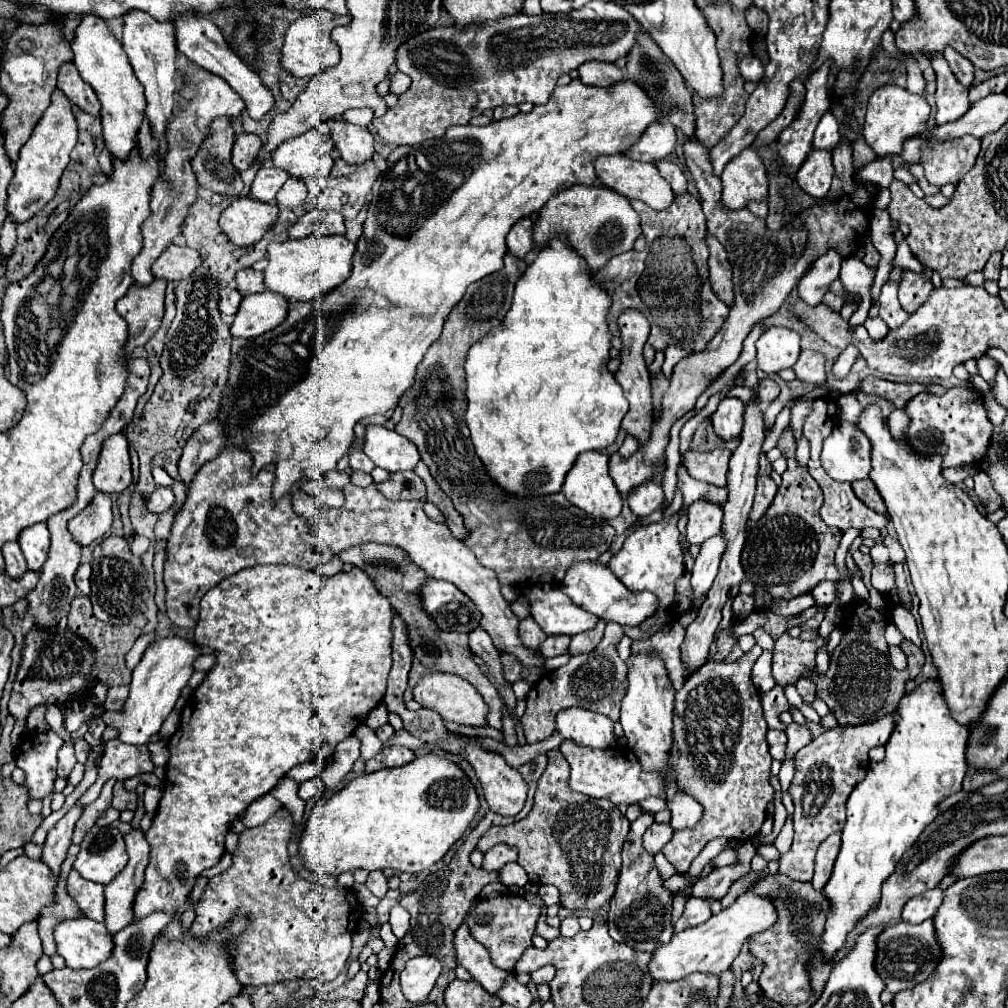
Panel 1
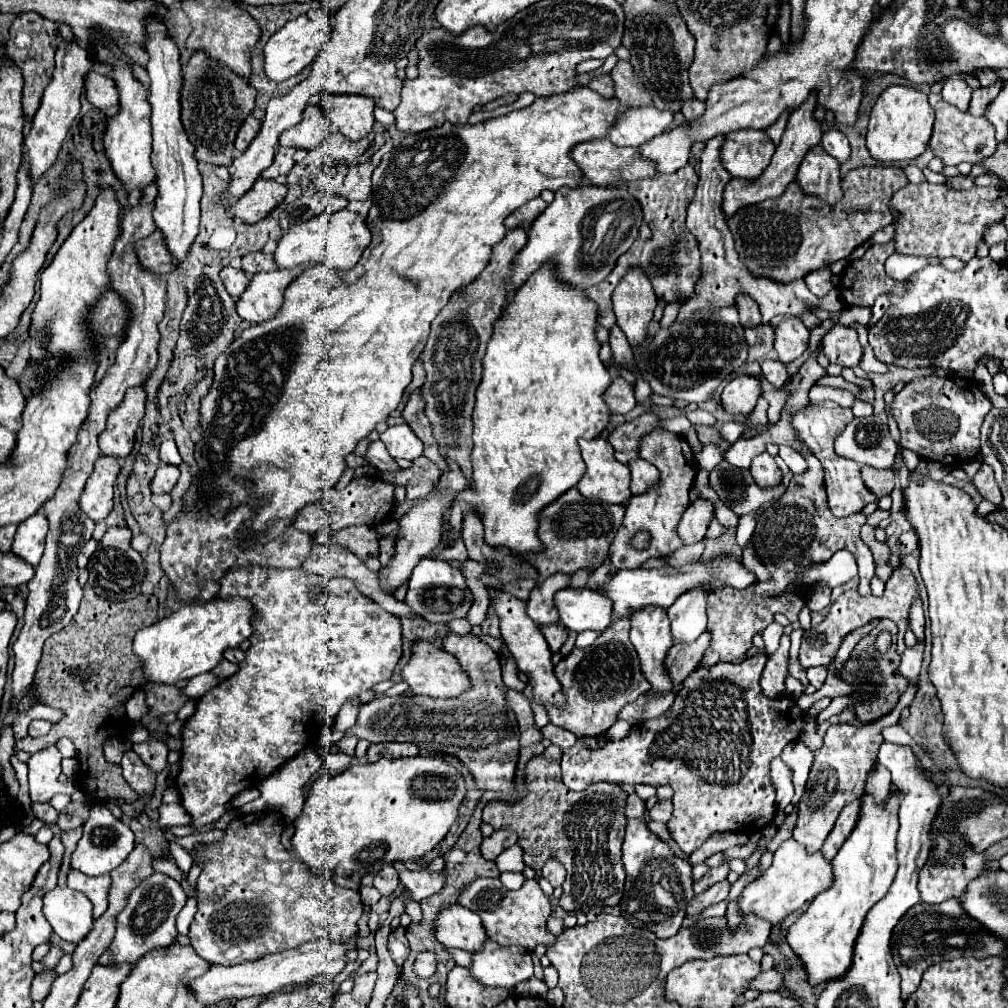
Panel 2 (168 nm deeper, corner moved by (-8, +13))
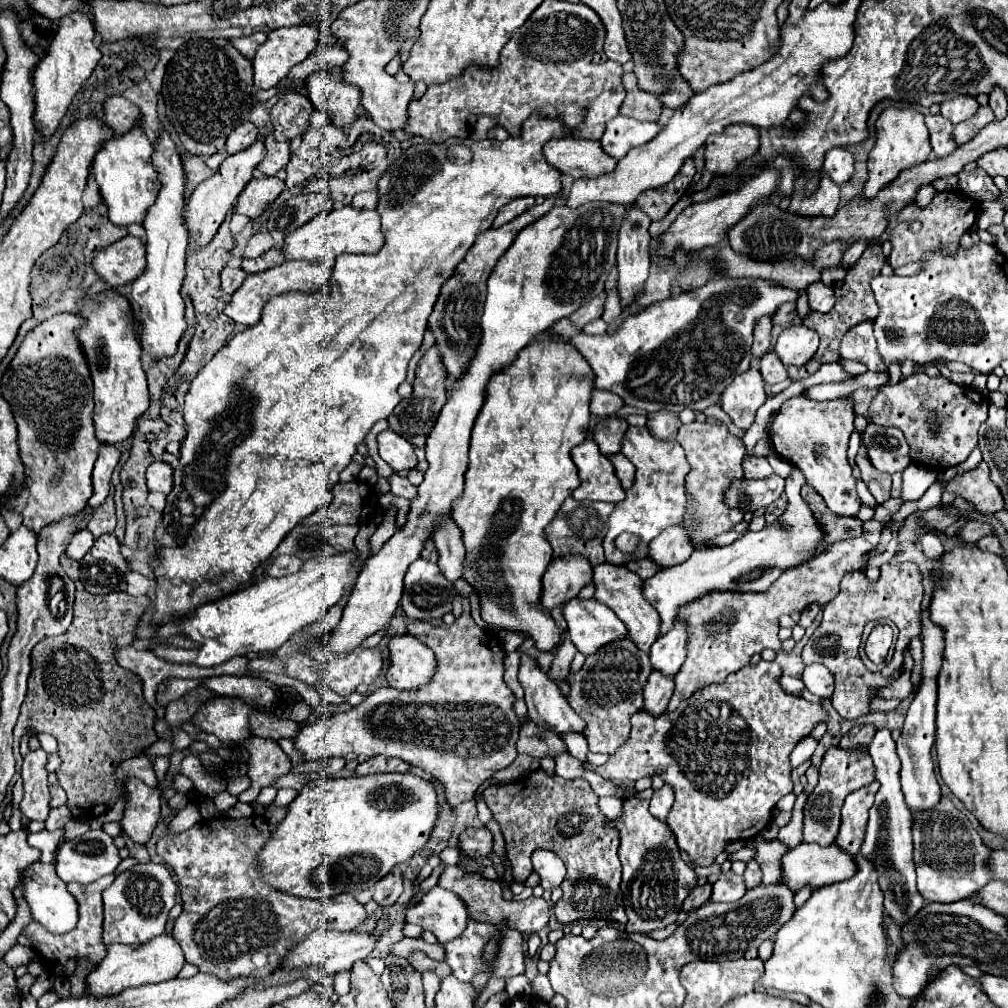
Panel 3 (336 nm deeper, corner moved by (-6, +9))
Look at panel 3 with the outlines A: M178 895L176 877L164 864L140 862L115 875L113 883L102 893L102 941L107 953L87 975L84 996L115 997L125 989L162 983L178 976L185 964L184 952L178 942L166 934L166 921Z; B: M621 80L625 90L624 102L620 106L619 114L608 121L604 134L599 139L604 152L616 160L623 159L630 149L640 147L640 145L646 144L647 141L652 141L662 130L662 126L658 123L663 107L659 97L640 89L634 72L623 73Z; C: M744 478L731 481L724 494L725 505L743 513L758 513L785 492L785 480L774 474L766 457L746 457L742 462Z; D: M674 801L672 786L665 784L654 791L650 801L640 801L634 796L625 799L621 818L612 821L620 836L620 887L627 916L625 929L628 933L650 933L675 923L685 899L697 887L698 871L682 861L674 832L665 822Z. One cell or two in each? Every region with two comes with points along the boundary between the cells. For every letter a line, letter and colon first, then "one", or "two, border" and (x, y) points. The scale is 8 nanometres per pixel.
A: two, border (165, 933), (163, 932), (152, 940), (136, 946), (117, 942), (107, 946)
B: two, border (619, 114), (632, 116), (639, 120), (657, 121)
C: two, border (773, 474), (766, 478), (744, 478)
D: two, border (649, 801), (649, 811), (664, 822)

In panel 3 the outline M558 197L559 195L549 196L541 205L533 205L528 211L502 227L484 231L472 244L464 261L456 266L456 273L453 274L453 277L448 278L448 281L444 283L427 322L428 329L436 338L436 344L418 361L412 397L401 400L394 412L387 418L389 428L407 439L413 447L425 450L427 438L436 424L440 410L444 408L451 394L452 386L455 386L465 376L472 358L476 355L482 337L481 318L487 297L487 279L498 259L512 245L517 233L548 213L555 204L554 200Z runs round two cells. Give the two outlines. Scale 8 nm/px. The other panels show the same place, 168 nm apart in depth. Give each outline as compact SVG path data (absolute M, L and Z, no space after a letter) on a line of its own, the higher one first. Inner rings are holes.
M559 195L549 196L541 205L533 205L528 211L502 225L502 227L484 231L472 244L468 254L464 257L464 261L456 266L456 273L453 274L453 277L448 278L448 281L444 283L440 296L436 300L436 305L434 305L434 310L428 318L427 325L436 338L435 347L439 350L442 366L447 371L445 386L448 397L451 394L452 386L455 386L465 376L470 362L475 357L478 346L480 346L481 318L487 297L487 279L490 277L494 266L512 245L517 233L548 213L555 204L554 200L558 197Z
M435 346L431 347L418 361L416 367L416 379L413 382L414 392L410 399L401 400L395 407L394 412L389 415L387 421L392 431L407 439L409 444L415 448L425 450L425 445L430 432L436 424L440 410L444 408L447 396L445 381L447 371L442 366L439 350Z

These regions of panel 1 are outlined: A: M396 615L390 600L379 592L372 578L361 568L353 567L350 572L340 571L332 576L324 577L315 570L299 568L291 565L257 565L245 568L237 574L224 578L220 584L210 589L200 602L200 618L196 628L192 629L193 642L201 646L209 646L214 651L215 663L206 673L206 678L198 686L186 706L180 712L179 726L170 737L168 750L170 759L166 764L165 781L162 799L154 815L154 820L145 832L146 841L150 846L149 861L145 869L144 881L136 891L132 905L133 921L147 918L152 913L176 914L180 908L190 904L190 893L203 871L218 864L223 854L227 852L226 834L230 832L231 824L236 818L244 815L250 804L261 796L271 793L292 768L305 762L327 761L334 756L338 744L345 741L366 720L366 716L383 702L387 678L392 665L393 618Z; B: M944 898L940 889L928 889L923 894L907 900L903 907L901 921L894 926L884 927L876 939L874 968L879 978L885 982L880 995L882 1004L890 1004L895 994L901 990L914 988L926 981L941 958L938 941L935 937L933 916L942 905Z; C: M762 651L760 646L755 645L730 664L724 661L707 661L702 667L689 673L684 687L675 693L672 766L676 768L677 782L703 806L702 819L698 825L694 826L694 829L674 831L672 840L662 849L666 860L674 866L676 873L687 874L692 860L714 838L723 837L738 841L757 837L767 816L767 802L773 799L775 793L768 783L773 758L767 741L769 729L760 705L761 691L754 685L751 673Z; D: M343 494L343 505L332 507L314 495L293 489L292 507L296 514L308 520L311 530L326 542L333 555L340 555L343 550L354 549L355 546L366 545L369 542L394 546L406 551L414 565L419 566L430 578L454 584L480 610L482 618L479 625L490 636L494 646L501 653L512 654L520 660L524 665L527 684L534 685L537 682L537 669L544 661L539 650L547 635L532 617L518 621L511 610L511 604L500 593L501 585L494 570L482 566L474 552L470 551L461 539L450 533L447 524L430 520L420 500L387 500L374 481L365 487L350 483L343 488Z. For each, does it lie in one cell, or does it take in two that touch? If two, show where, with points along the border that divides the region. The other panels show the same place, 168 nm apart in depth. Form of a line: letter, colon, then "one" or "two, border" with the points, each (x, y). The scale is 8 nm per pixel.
A: one
B: two, border (932, 919), (924, 919), (920, 923), (915, 924), (901, 921)
C: one
D: two, border (519, 622), (517, 626), (518, 640), (526, 648), (535, 650), (538, 653)

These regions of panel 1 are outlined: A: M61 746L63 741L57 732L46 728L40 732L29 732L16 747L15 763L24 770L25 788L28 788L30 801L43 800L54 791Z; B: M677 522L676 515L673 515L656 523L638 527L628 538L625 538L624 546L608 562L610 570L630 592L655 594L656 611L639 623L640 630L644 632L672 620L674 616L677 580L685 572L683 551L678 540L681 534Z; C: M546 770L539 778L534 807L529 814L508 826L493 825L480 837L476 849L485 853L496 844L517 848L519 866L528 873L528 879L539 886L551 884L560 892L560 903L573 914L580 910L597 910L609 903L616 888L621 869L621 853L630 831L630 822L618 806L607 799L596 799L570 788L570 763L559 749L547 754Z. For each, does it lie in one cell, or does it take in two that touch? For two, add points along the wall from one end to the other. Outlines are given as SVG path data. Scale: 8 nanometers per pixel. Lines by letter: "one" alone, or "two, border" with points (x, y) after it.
A: one
B: one
C: one

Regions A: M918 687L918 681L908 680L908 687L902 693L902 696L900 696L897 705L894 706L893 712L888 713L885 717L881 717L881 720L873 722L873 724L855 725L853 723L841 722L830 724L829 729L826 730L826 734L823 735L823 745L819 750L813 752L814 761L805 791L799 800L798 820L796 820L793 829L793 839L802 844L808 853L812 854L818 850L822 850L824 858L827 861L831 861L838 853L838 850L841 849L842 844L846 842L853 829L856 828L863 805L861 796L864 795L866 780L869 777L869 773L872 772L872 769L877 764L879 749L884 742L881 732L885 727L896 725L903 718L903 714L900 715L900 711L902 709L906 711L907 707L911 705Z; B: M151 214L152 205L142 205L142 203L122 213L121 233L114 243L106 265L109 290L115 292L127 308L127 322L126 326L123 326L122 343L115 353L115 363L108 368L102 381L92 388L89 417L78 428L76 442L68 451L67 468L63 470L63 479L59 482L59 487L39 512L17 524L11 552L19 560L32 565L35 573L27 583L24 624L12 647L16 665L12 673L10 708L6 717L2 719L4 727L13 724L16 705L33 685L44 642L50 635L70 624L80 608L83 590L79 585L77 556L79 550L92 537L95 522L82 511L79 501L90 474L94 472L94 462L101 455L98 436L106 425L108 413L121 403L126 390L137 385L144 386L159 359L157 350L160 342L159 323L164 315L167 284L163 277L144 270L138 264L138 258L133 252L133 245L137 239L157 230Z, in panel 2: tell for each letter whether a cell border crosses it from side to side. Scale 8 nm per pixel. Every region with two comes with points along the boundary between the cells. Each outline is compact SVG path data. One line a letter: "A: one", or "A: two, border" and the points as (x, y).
A: two, border (860, 798), (855, 797), (839, 812), (833, 826), (823, 841), (821, 849)
B: two, border (41, 510), (47, 520), (48, 530), (45, 534), (41, 557), (34, 567)

